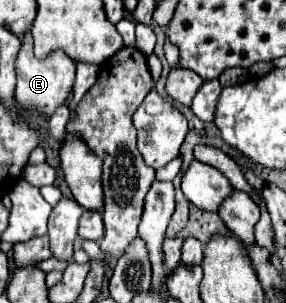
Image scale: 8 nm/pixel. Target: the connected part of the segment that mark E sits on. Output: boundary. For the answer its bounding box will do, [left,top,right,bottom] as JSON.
[16,33,76,119]

